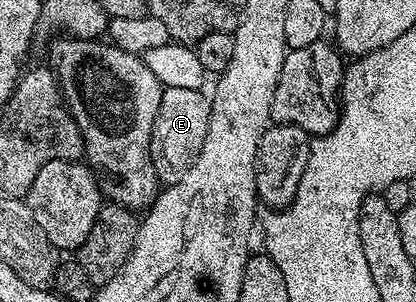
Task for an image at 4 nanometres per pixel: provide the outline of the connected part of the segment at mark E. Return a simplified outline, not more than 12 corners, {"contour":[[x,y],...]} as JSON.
{"contour":[[163,89],[151,135],[160,185],[201,154],[211,101]]}

